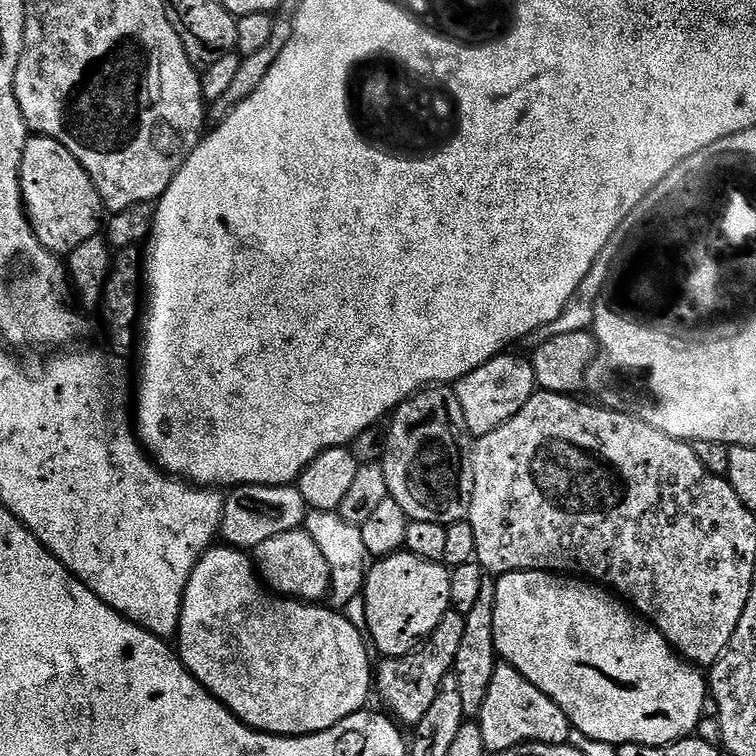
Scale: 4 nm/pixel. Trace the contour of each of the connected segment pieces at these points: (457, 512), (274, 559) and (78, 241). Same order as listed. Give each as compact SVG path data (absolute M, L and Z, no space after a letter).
M429 386L416 392L391 413L386 431L388 441L384 451L384 473L391 500L398 502L409 521L438 522L445 526L468 519L470 502L474 494L474 470L472 469L473 437L468 434L466 418L462 418L462 405L455 391L448 386Z
M297 530L268 538L254 550L257 573L273 593L284 598L295 598L305 602L320 602L329 595L331 586L330 566L322 551L310 534Z
M29 135L20 167L20 185L28 221L32 224L38 242L42 242L42 246L46 246L46 250L55 252L57 256L64 258L77 246L82 246L82 242L101 235L102 221L106 216L102 198L98 194L90 174L82 166L82 162L78 162L78 158L74 158L74 154L70 154L70 150L66 150L66 146L62 146L62 142L49 136Z

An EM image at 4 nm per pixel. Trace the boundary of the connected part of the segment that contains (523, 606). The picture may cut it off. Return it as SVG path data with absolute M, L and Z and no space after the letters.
M508 572L508 573L507 573L507 574L506 574L506 575L504 575L504 576L501 576L501 577L499 577L499 579L497 579L497 580L496 580L496 605L495 605L495 606L494 606L494 642L495 642L495 643L496 643L496 651L497 651L497 653L498 653L498 656L499 656L499 659L500 659L500 660L501 660L501 661L503 661L503 663L505 663L505 664L509 664L509 665L510 665L510 666L514 666L514 670L518 670L518 674L522 674L522 678L526 678L526 679L527 679L527 680L529 680L529 681L530 681L530 682L531 682L531 683L532 683L532 684L533 684L533 685L534 685L534 686L538 686L538 690L542 690L542 694L546 694L546 695L547 695L547 696L548 696L548 697L550 697L550 699L552 699L552 700L553 700L553 702L554 702L554 703L556 703L556 704L557 704L557 706L558 706L558 707L560 707L560 709L561 709L561 710L562 710L562 711L563 711L563 712L565 712L565 714L566 714L566 715L567 715L567 716L568 716L568 721L569 721L569 722L570 722L570 723L571 723L571 724L572 724L572 727L573 727L573 729L575 729L575 731L577 731L577 732L581 732L581 733L582 733L582 734L586 734L586 735L587 735L587 736L589 736L589 737L590 737L590 738L598 738L598 739L599 739L599 740L601 740L601 741L602 741L602 742L610 742L610 743L611 743L611 744L615 744L615 745L617 745L617 746L619 746L619 745L622 745L622 744L645 744L645 745L646 745L646 746L658 746L658 747L659 747L659 748L661 748L661 747L662 747L662 745L664 745L664 744L672 744L672 743L673 743L673 742L675 742L675 740L683 740L683 739L685 739L685 738L688 738L688 737L691 737L691 736L692 736L692 735L693 735L693 733L695 733L695 732L692 732L692 731L694 731L694 730L695 730L695 728L696 728L696 727L698 727L698 726L699 726L699 724L700 724L700 715L702 715L702 714L703 714L703 712L704 712L704 700L705 700L705 704L706 704L706 697L707 697L707 696L708 696L708 695L709 695L709 691L708 691L708 686L707 686L707 683L706 683L706 676L705 676L705 673L704 673L704 672L703 672L703 671L701 671L701 669L700 669L700 668L699 668L699 667L696 667L696 666L693 666L693 665L692 665L692 664L691 664L691 663L689 663L689 661L687 661L687 660L685 660L685 659L683 659L683 658L681 658L681 657L680 657L680 656L679 656L679 655L678 655L678 653L677 653L677 651L676 651L676 649L675 649L675 648L673 648L673 647L672 647L672 645L671 645L671 644L669 644L669 642L668 642L668 639L666 639L666 638L665 638L665 636L664 636L664 635L662 635L662 634L661 634L661 633L660 633L660 631L659 631L659 630L658 630L658 629L657 629L657 628L654 628L654 627L652 627L652 625L651 625L651 624L649 624L649 623L648 623L648 621L647 621L647 620L645 620L645 619L643 619L643 618L641 618L641 617L640 617L640 616L639 616L639 615L637 615L637 613L636 613L636 612L635 612L635 611L633 611L633 609L632 609L632 608L631 608L631 607L629 607L629 605L628 605L628 604L627 604L627 603L625 603L625 601L624 601L624 600L623 600L623 599L620 599L620 598L617 598L617 597L616 597L616 596L615 596L615 595L613 595L613 593L612 593L612 592L611 592L611 591L609 591L609 589L607 589L607 588L605 588L605 587L603 587L603 586L601 586L601 585L599 585L599 584L597 584L597 583L595 583L595 582L589 582L589 581L588 581L588 580L587 580L587 579L584 579L584 578L573 578L573 577L572 577L572 576L571 576L571 575L568 575L568 574L557 574L557 573L554 573L554 572Z

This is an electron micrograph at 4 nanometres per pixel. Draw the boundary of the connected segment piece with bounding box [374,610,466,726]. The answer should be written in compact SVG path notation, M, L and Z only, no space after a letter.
M450 610L444 615L442 622L438 622L431 636L423 641L415 652L410 652L407 656L389 656L379 661L374 672L375 691L378 696L380 692L381 702L389 708L387 711L401 725L420 724L422 718L426 718L426 710L434 706L434 698L438 698L438 690L442 682L448 676L453 675L458 649L462 643L462 634L466 630L464 617L465 613Z

